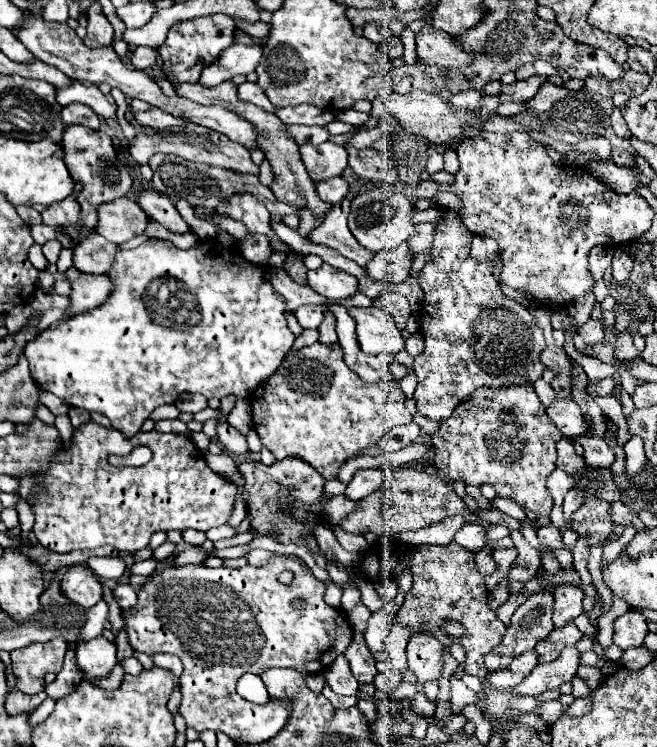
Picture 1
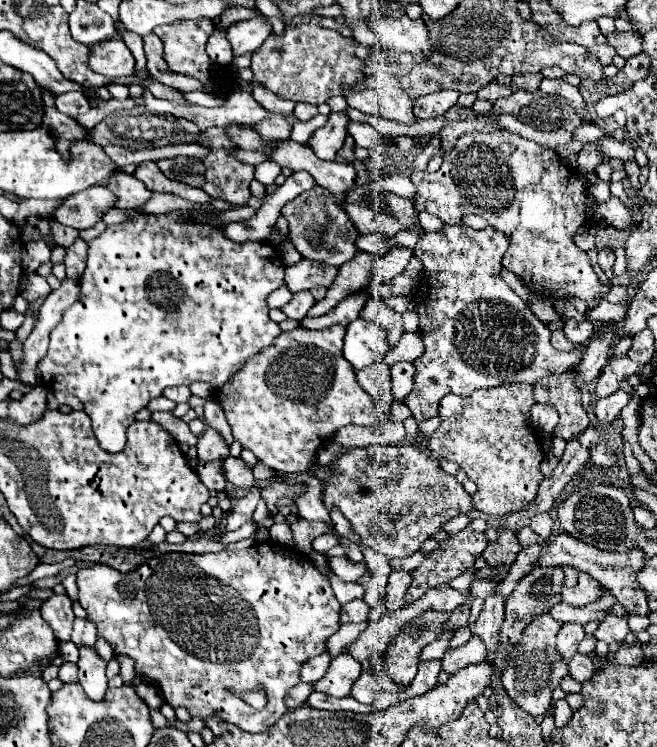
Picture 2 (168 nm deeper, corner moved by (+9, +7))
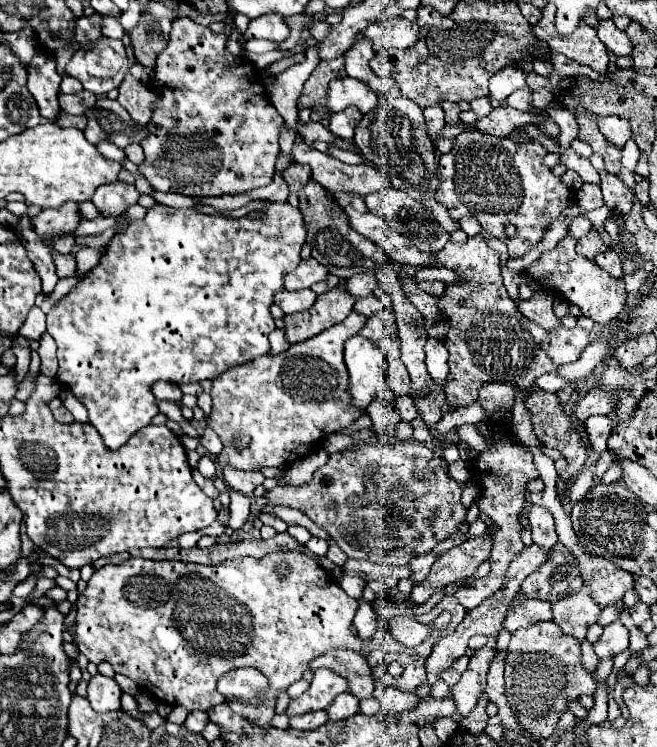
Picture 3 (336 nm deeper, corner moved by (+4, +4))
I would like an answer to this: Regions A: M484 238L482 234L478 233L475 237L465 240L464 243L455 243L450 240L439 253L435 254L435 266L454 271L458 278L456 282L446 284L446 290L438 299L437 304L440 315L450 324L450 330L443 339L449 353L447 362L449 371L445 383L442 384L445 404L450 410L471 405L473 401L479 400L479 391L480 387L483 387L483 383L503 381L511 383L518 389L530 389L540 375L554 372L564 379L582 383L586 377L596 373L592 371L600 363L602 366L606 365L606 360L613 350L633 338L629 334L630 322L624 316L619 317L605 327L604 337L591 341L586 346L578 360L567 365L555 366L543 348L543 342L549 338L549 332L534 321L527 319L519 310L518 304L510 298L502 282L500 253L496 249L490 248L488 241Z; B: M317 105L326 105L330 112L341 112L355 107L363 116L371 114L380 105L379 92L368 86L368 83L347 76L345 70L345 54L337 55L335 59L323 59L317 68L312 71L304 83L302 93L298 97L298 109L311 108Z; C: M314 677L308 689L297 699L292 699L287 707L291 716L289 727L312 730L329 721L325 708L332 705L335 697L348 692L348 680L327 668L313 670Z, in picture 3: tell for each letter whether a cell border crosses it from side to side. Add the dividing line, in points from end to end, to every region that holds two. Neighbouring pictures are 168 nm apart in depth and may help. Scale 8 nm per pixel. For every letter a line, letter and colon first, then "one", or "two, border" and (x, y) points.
A: one
B: two, border (347, 76), (334, 78), (329, 83), (326, 105)
C: two, border (324, 710), (308, 710), (291, 716)

